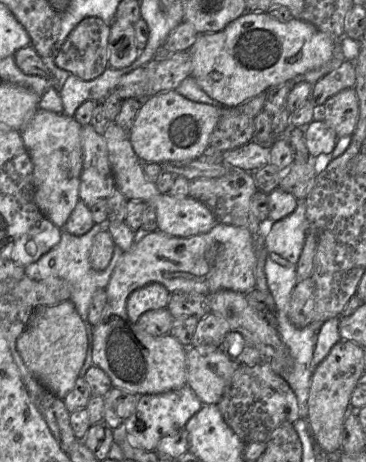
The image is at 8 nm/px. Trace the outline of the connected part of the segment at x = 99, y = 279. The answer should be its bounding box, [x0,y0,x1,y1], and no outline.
[24,218,123,376]

